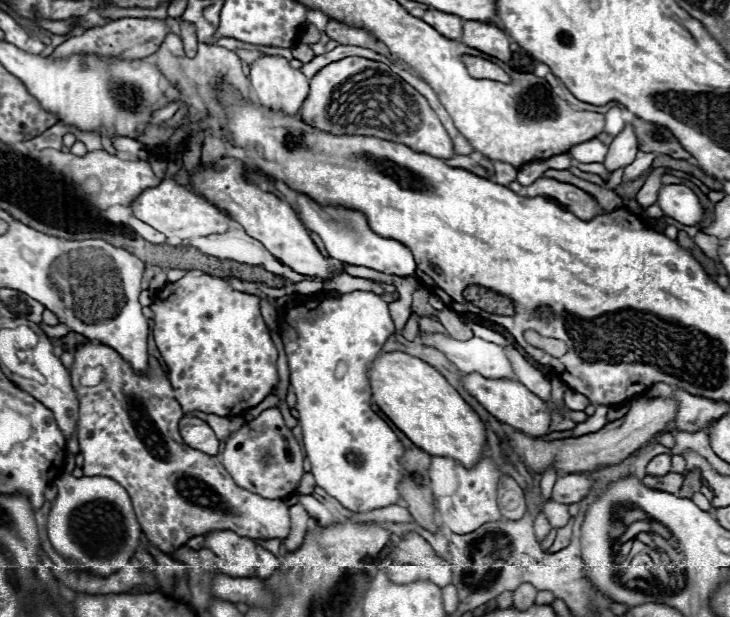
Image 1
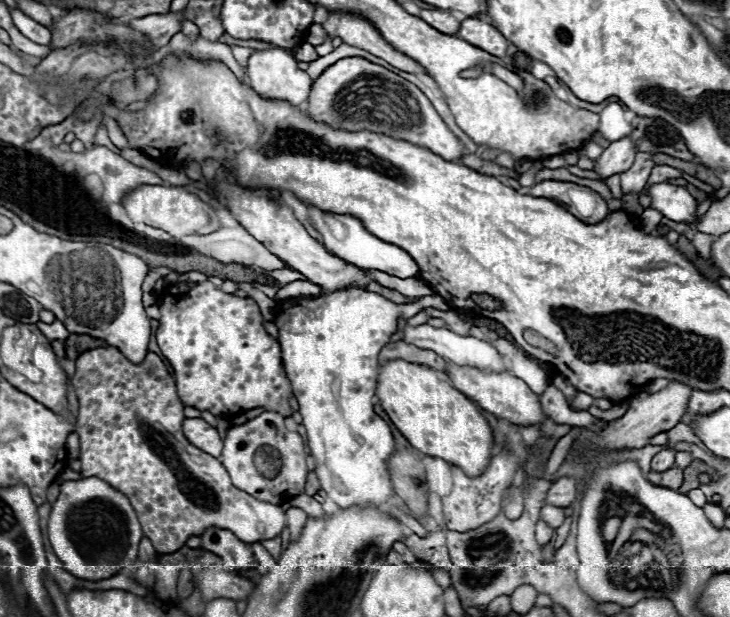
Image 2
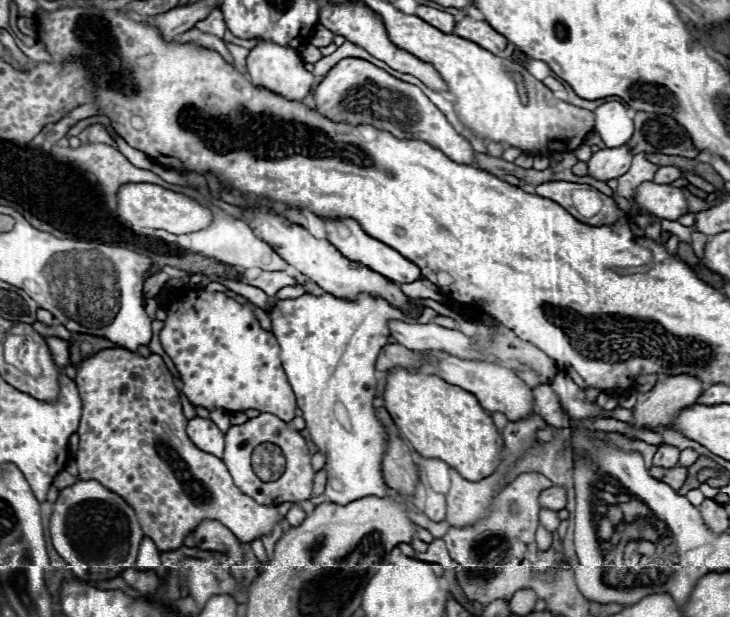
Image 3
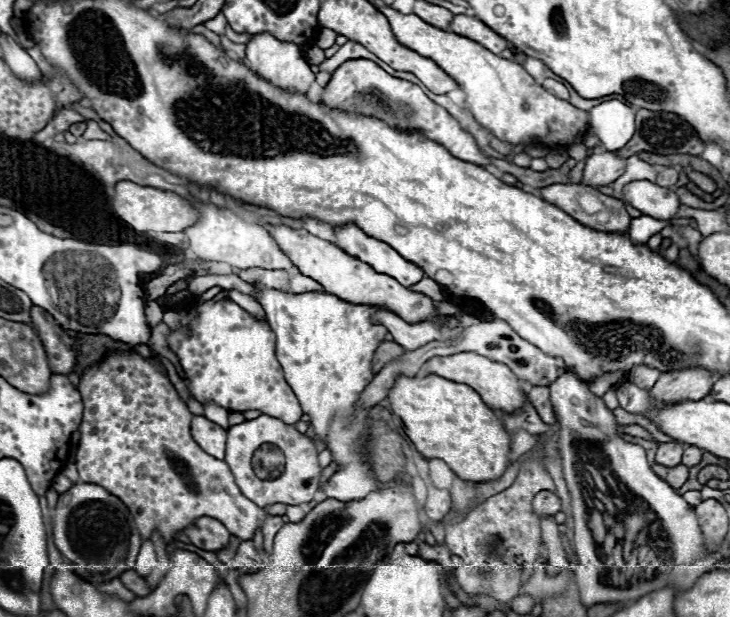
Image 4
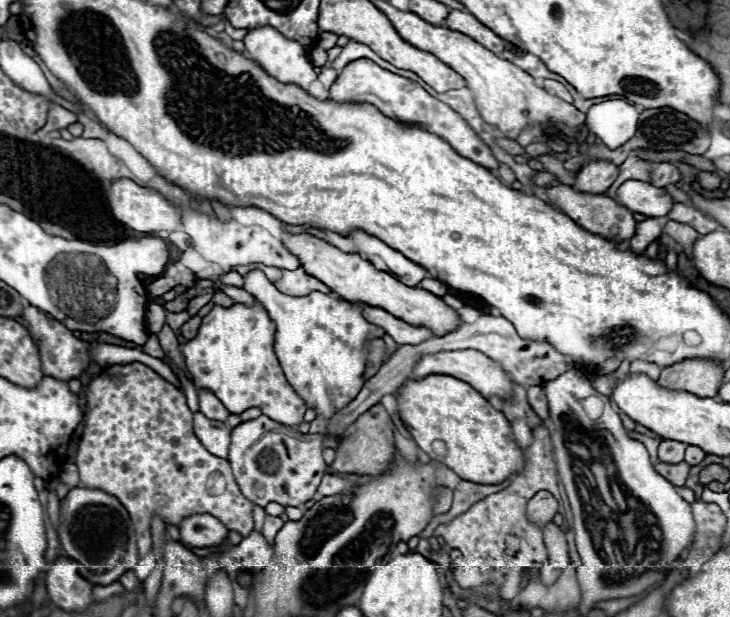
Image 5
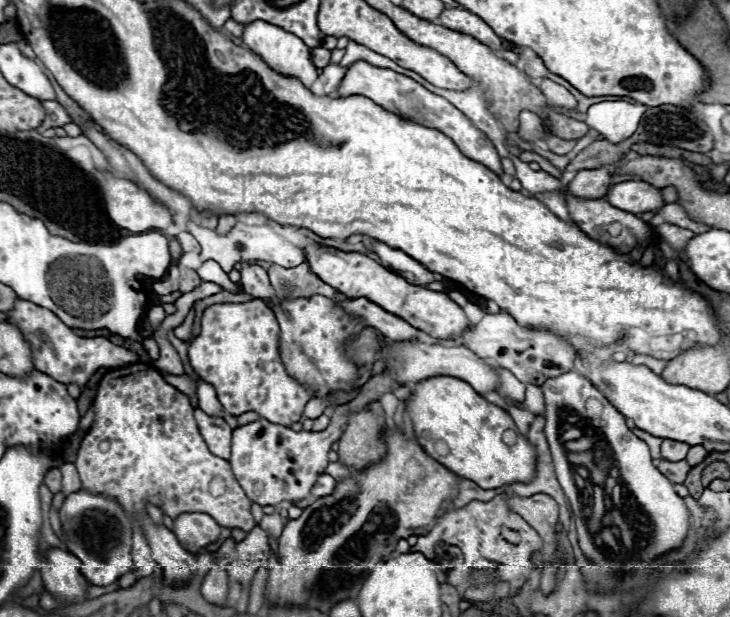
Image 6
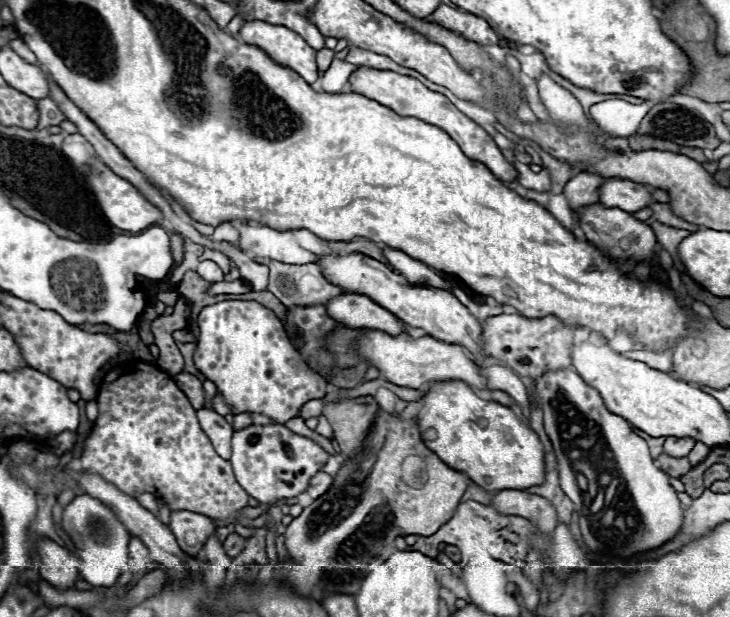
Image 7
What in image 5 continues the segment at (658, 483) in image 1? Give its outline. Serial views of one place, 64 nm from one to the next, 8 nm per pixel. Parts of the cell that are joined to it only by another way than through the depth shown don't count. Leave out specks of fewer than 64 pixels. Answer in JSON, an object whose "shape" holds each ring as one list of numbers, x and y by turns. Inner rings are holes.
{"shape":[[658,462,654,468,656,468,658,474,662,474,674,486,684,486,684,482,688,478,690,464,686,464,686,462,680,462,680,464,662,464,662,462]]}

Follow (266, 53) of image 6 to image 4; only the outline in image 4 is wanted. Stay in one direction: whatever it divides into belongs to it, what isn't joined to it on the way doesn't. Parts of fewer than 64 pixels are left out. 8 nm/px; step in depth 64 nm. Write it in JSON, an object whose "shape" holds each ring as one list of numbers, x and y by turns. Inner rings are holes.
{"shape":[[254,34,252,36,252,40,246,46,244,64,254,74,258,74,260,78,268,80,272,86,282,88,286,92,306,94,308,88,310,88,310,84,314,82,314,72,310,70,310,64,306,62,306,58,302,58,300,46,296,46,292,42,280,42,272,34]]}

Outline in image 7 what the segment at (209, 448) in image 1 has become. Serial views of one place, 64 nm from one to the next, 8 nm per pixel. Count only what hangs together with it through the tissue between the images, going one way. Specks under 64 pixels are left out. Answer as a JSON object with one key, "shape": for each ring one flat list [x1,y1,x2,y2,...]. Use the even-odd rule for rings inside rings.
{"shape":[[200,408,196,412,196,416,200,420,200,426,202,426,204,434,210,438,216,454,222,456,224,460,228,460,230,458,230,438,232,438,234,428,224,420,224,416,216,414,214,410]]}

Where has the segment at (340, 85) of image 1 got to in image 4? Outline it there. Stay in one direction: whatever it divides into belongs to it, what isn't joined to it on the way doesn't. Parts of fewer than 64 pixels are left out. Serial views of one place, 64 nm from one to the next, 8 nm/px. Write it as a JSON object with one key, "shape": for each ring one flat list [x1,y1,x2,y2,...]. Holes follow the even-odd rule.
{"shape":[[364,58,346,60,342,66,338,66,332,72,330,82,324,86,320,104,328,106,330,110,342,110,350,114,378,118,398,130,414,130,442,144,458,160,472,162,478,166,488,164,488,156,476,146,474,138,468,132,464,132,442,106,432,102,416,84,390,76,372,60,364,60]]}

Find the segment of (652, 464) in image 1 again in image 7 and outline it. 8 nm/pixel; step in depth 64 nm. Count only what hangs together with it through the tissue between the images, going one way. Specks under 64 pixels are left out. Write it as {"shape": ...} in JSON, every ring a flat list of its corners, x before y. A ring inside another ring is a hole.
{"shape":[[666,438,664,454,672,456,672,458,684,458,694,448,694,444,696,442,690,440,690,438]]}

